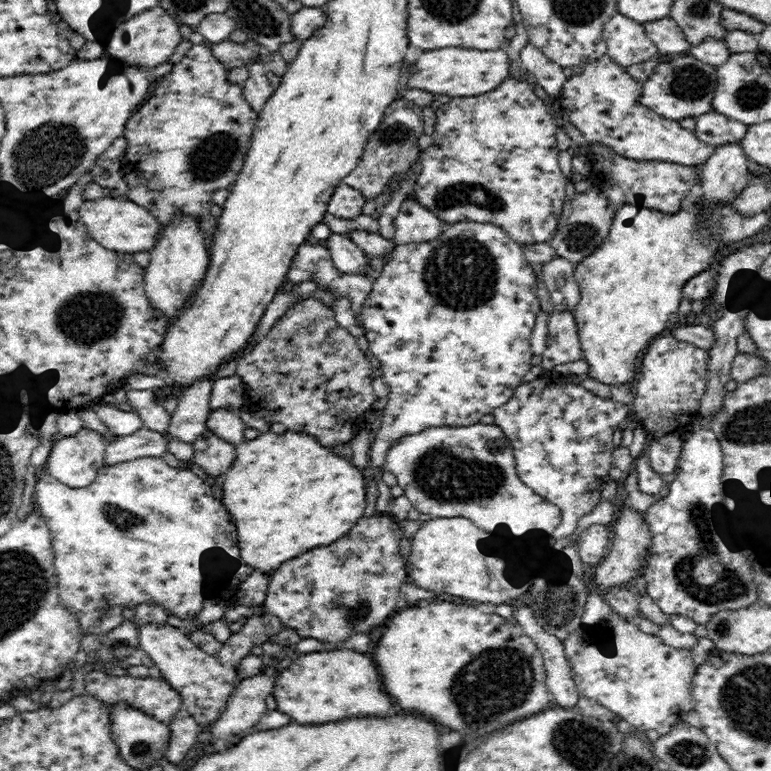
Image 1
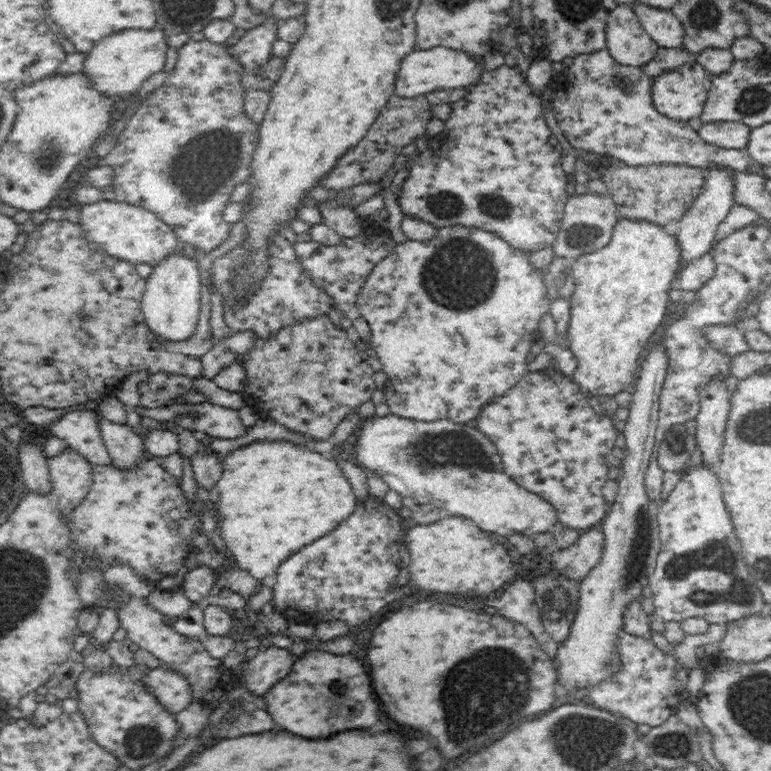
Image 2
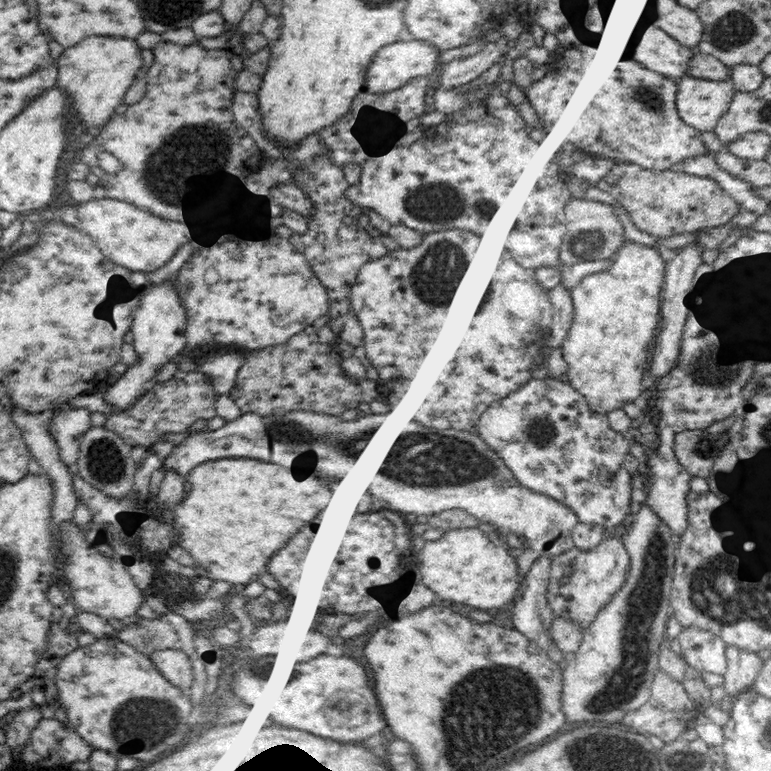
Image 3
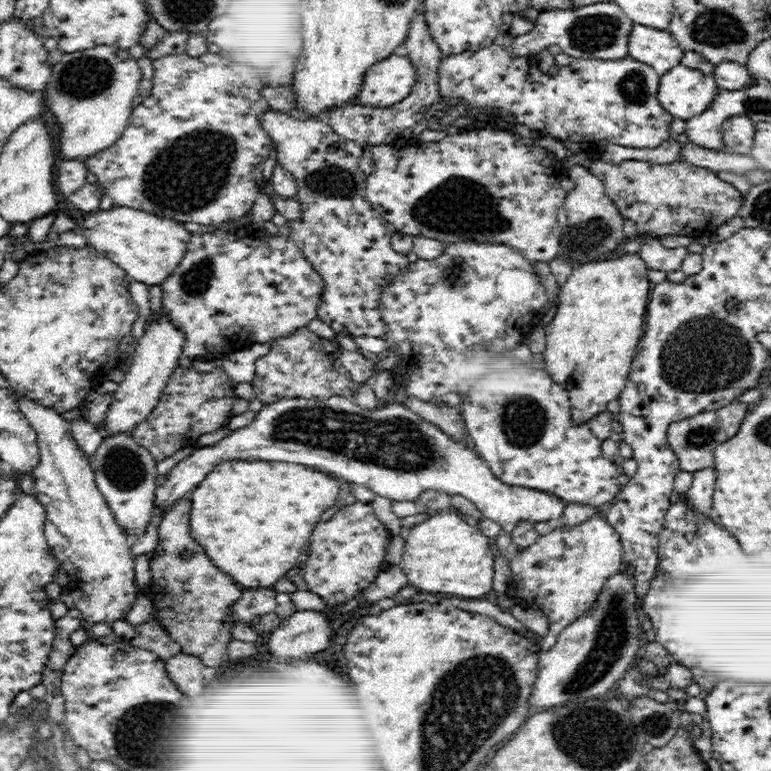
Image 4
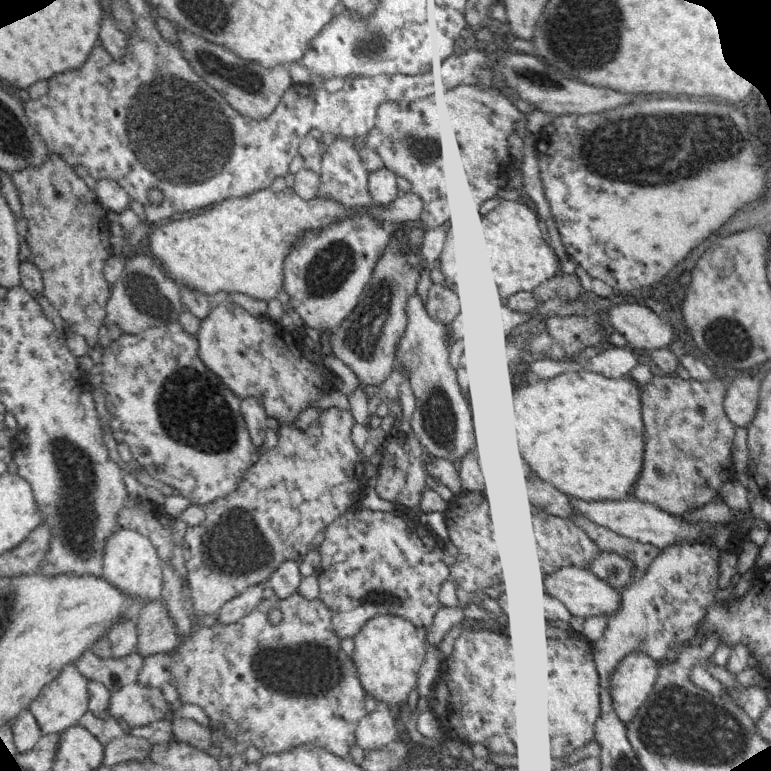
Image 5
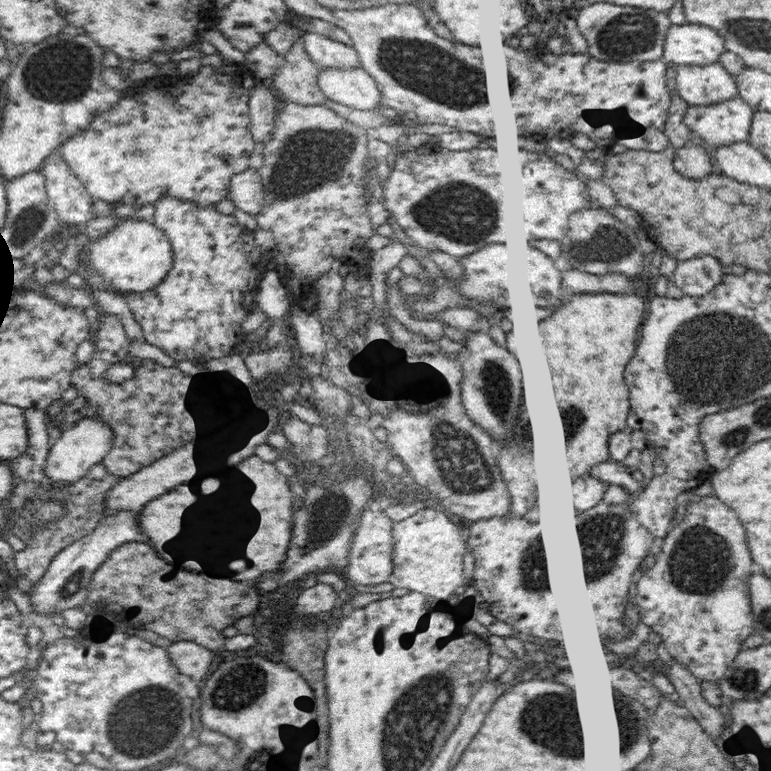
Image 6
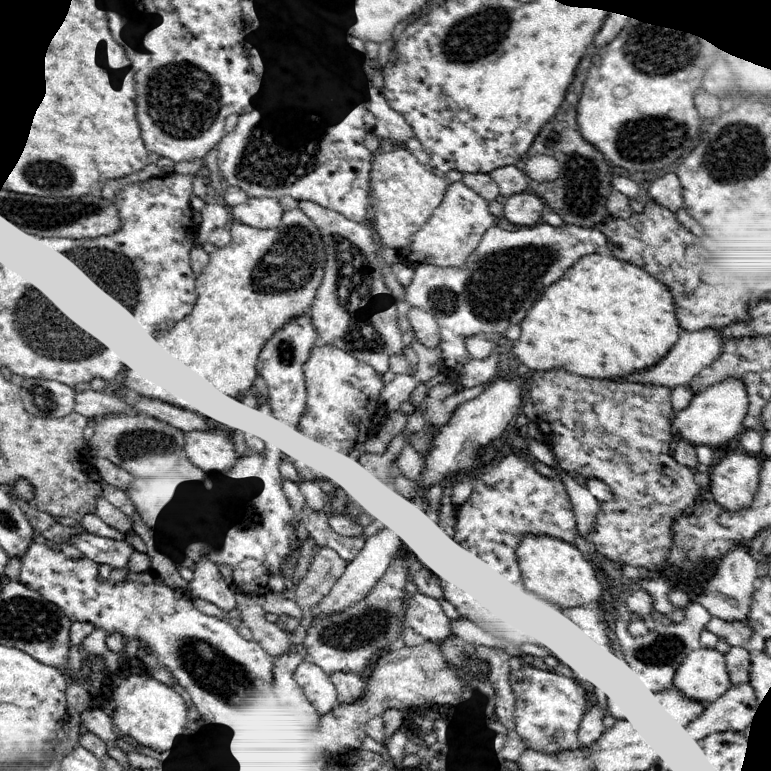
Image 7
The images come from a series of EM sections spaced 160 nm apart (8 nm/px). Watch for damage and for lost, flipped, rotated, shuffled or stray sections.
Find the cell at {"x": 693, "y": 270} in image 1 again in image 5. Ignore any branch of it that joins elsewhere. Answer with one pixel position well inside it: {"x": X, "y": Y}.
{"x": 241, "y": 245}

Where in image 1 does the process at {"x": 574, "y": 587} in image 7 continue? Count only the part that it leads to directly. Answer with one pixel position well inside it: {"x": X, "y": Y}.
{"x": 117, "y": 224}

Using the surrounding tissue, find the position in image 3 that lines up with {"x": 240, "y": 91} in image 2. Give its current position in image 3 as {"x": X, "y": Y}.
{"x": 224, "y": 85}

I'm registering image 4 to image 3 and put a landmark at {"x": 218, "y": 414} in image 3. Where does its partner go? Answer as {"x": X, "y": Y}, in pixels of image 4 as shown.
{"x": 237, "y": 410}

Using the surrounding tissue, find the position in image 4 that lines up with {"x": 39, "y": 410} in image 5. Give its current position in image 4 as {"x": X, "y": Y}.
{"x": 545, "y": 84}

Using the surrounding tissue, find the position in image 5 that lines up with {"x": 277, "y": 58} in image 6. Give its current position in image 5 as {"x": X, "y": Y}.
{"x": 156, "y": 654}

